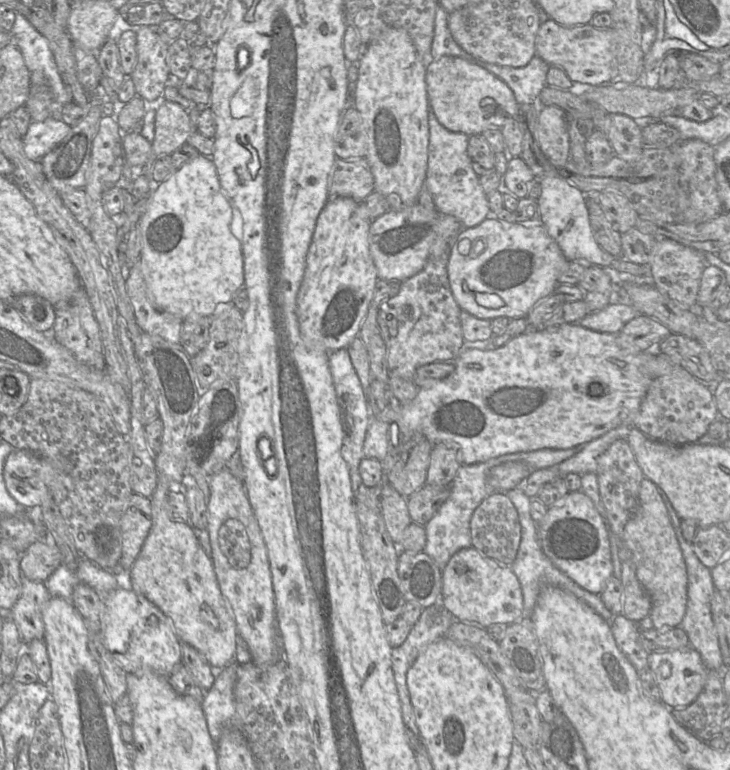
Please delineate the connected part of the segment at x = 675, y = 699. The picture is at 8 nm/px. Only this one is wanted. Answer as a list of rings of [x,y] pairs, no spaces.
[[[691,646],[679,650],[650,652],[648,667],[660,689],[661,702],[670,709],[682,708],[691,704],[698,697],[707,680],[708,669],[700,654]]]

